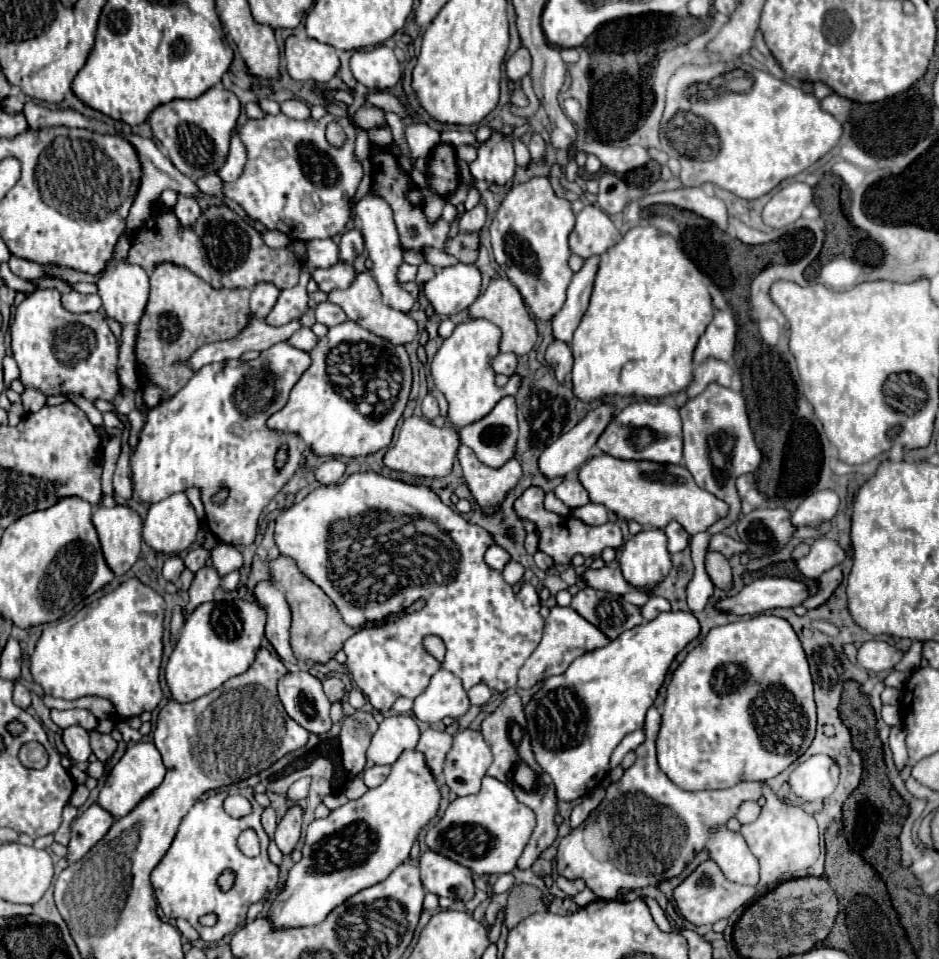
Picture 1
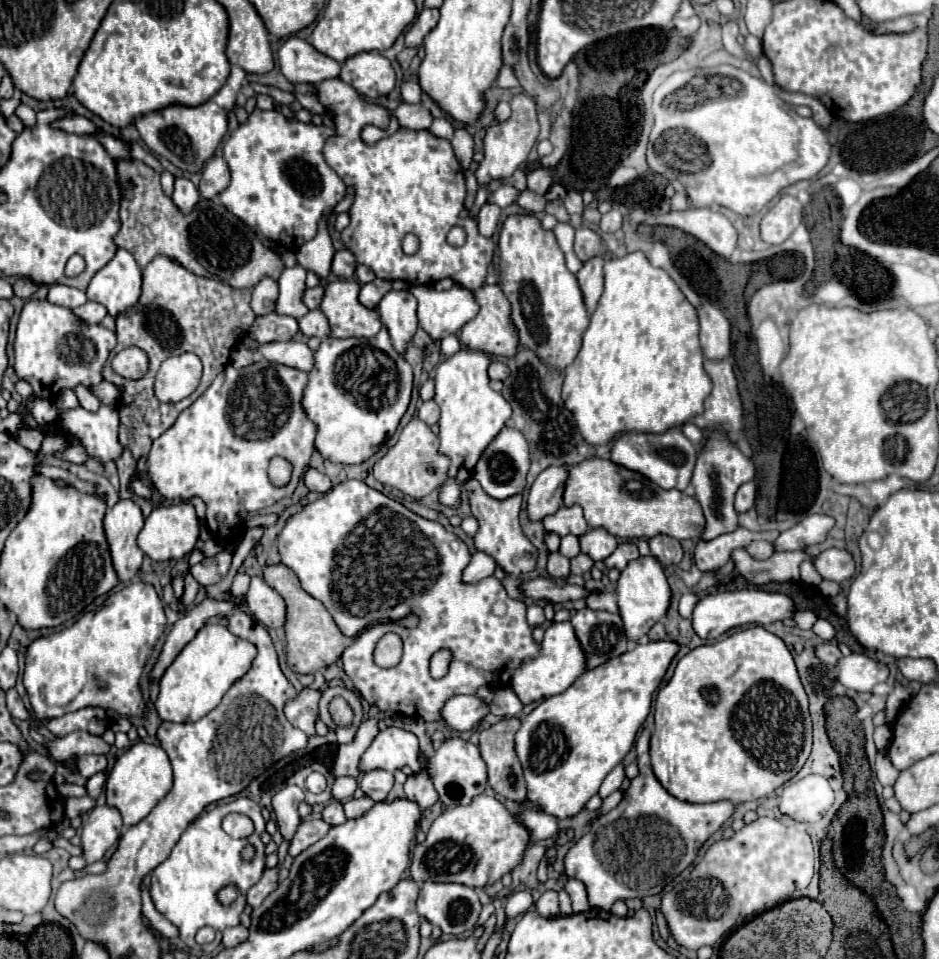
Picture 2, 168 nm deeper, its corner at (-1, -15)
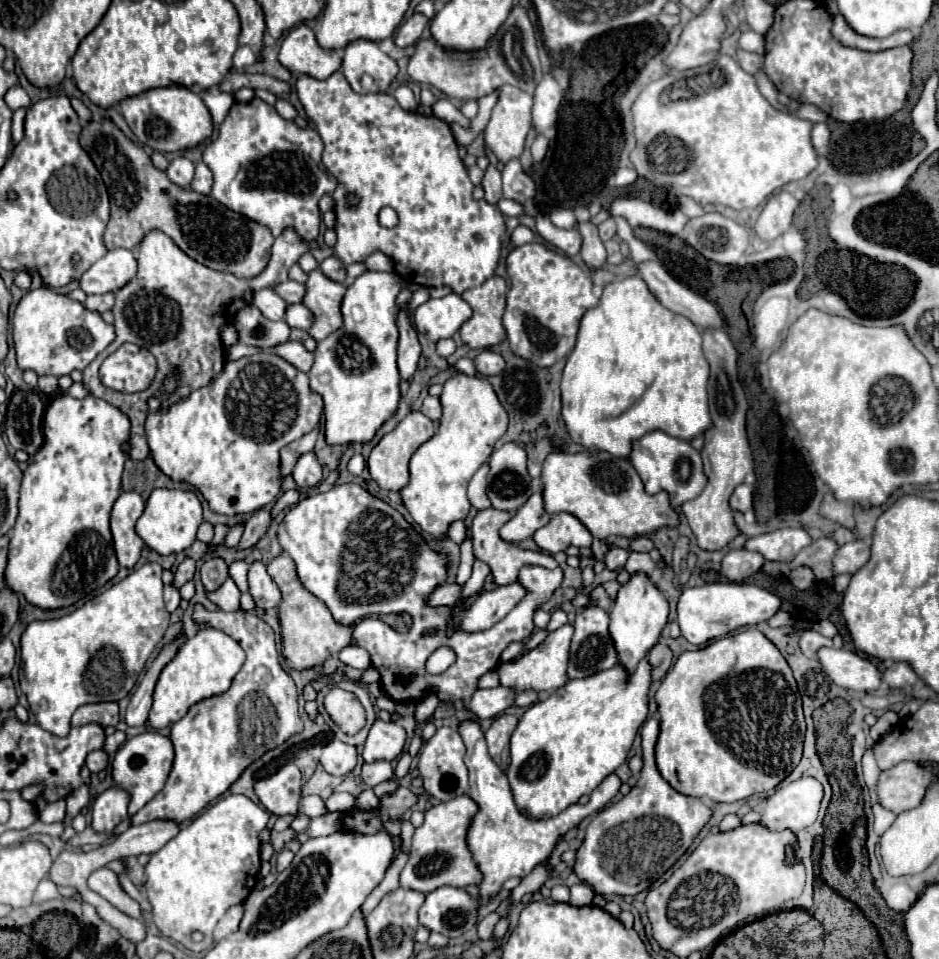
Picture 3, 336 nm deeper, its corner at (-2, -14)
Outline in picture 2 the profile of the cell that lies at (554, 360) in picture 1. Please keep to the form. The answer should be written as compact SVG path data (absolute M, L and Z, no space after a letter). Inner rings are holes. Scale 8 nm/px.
M530 213L512 215L504 221L504 225L500 229L498 247L500 247L500 285L512 305L510 319L518 333L520 347L536 351L536 355L550 367L568 367L576 359L576 355L582 347L582 335L588 327L590 315L586 311L584 297L582 297L580 285L576 281L576 275L568 271L564 253L558 247L554 233L544 231L540 221Z

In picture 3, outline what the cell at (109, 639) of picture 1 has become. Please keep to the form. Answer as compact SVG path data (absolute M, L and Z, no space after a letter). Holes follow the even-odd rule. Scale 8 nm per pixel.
M159 564L133 570L125 580L63 618L31 622L21 636L19 684L39 726L55 736L67 736L71 716L79 706L125 698L167 626Z

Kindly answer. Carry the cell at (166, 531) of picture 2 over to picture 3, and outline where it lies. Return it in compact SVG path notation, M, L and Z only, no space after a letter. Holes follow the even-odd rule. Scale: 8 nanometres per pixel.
M157 488L151 492L151 496L145 504L145 512L137 520L135 530L151 550L155 550L161 556L169 556L169 554L183 552L185 548L189 548L195 542L195 534L197 534L197 528L201 522L203 522L201 502L193 492Z

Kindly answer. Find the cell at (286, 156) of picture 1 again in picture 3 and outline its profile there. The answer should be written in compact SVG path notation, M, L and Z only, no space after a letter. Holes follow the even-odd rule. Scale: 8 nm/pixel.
M253 98L247 104L233 104L225 122L219 128L217 140L213 140L205 148L203 162L213 172L215 184L211 196L217 202L227 206L229 210L235 210L237 214L243 214L267 226L273 236L279 236L283 230L293 228L303 240L311 242L319 236L319 200L323 194L337 188L337 180L321 166L321 154L323 140L319 138L315 128L299 128L293 120L281 118L277 110L267 102Z

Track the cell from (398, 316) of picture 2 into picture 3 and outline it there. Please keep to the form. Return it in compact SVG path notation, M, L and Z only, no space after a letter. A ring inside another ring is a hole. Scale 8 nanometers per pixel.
M419 288L413 292L411 300L405 302L397 310L397 326L399 326L399 346L397 346L397 366L401 380L407 380L415 370L417 370L417 360L421 354L421 346L417 340L417 330L413 328L411 314L417 306L429 300L429 290Z

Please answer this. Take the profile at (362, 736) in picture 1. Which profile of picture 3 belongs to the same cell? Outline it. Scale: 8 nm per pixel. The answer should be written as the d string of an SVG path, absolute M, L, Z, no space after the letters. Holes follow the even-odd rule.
M331 740L323 746L319 762L331 776L345 776L357 764L357 750L341 740Z

